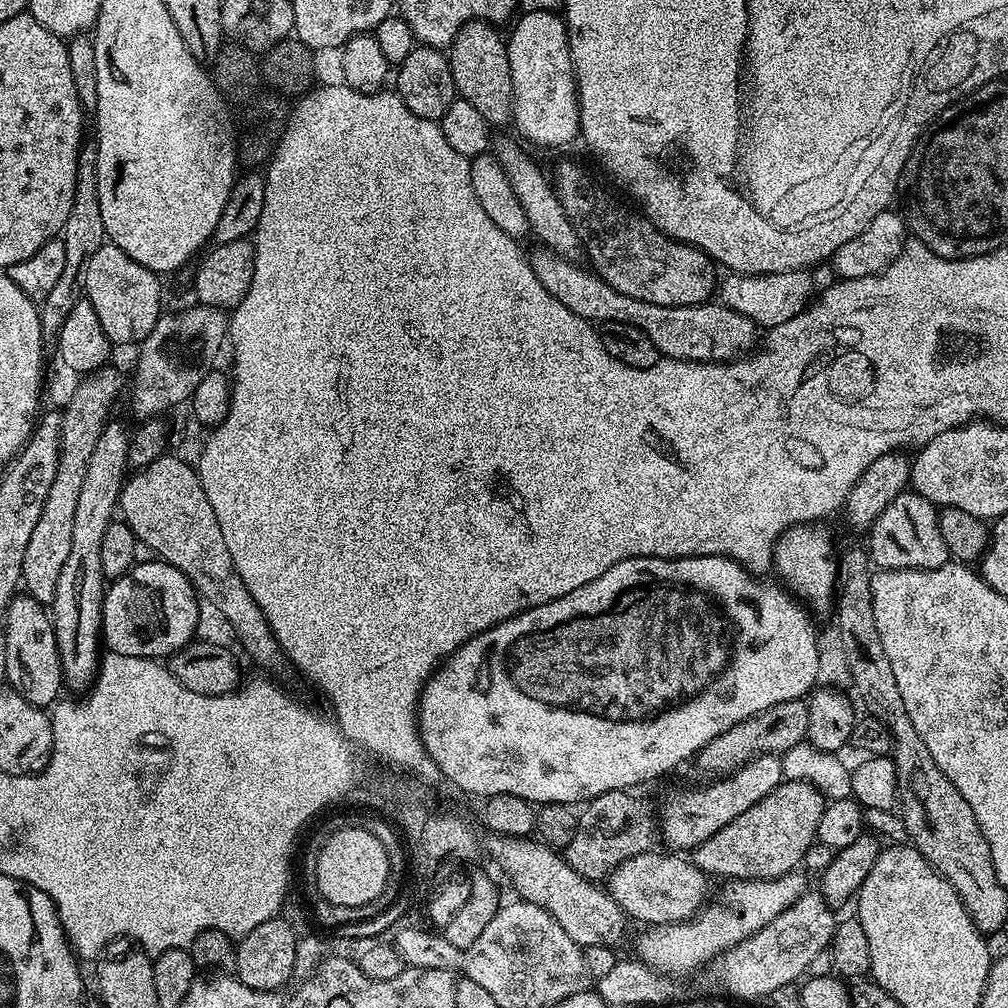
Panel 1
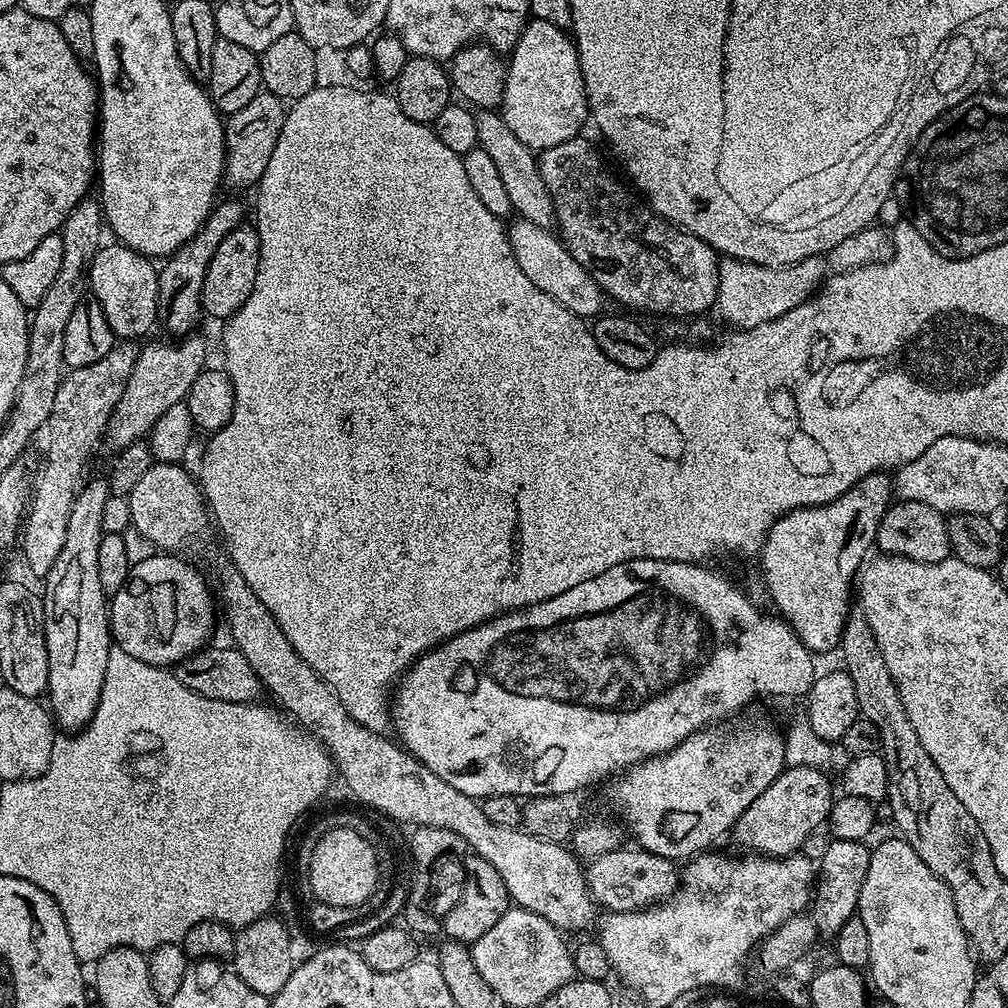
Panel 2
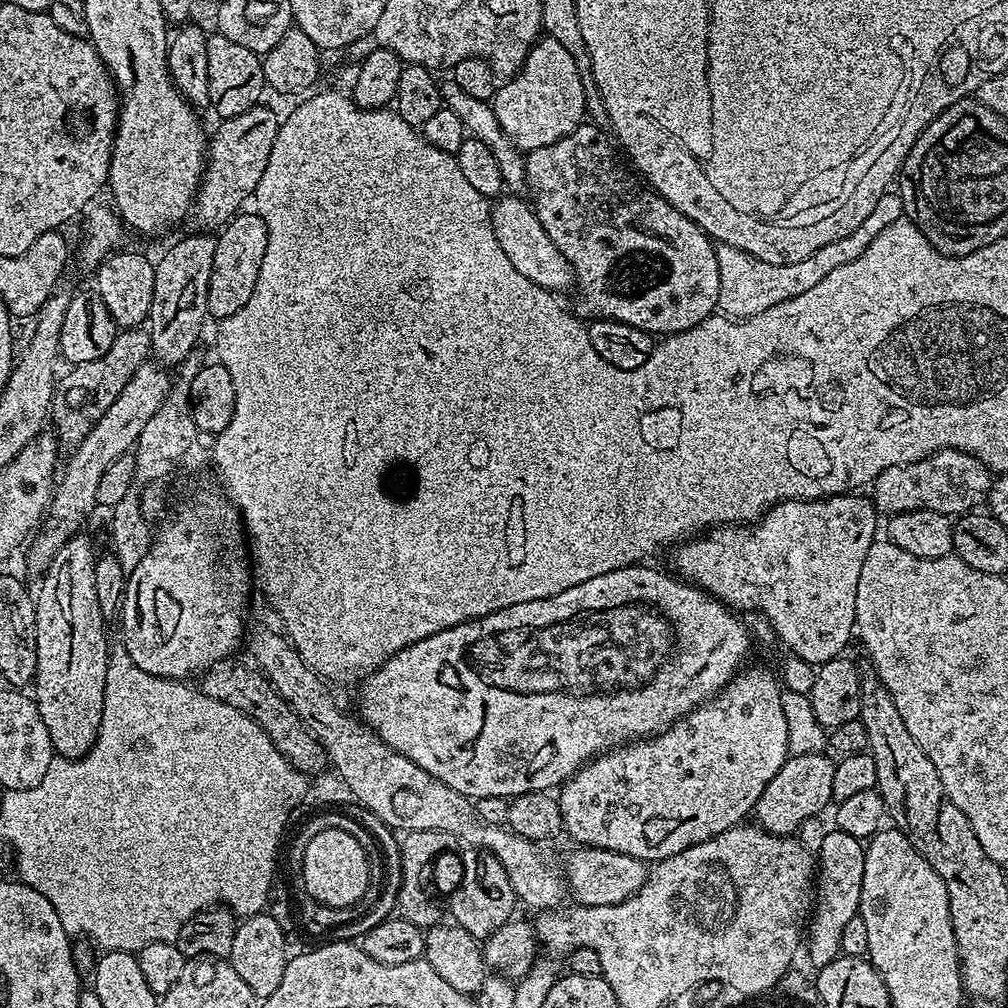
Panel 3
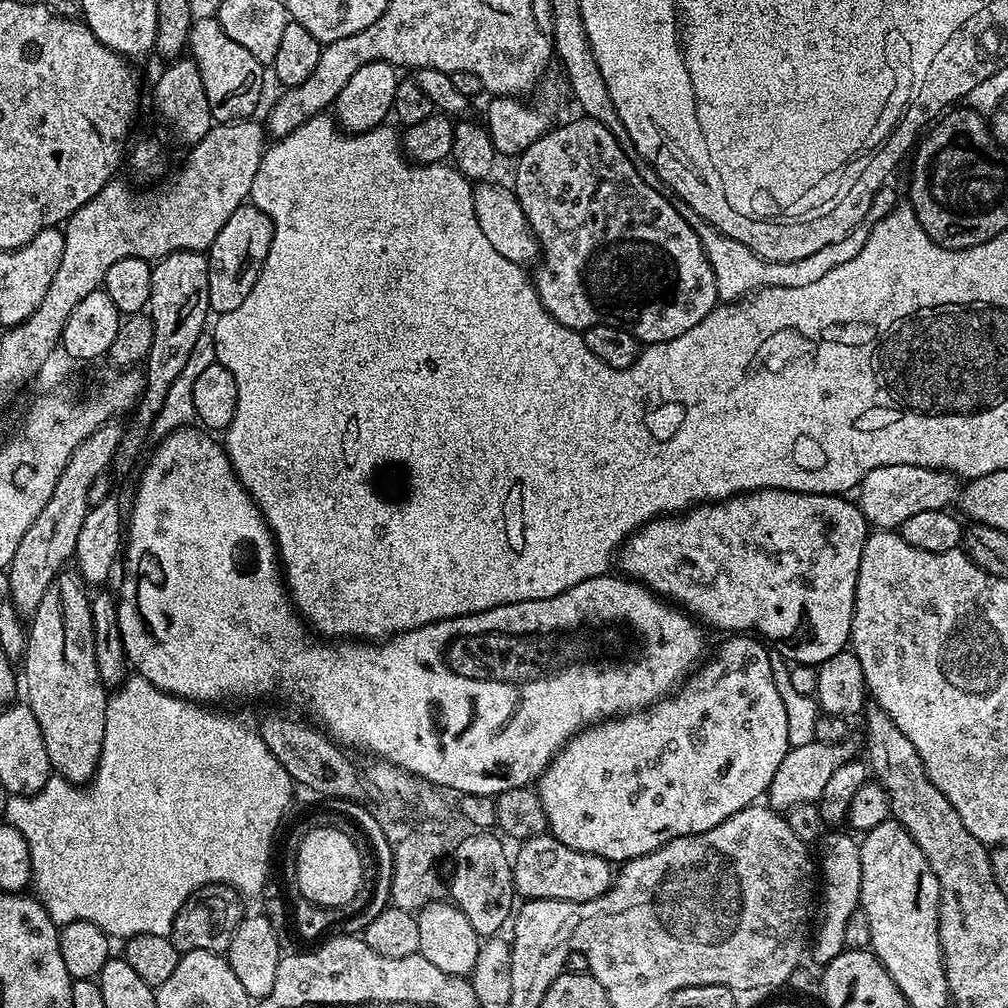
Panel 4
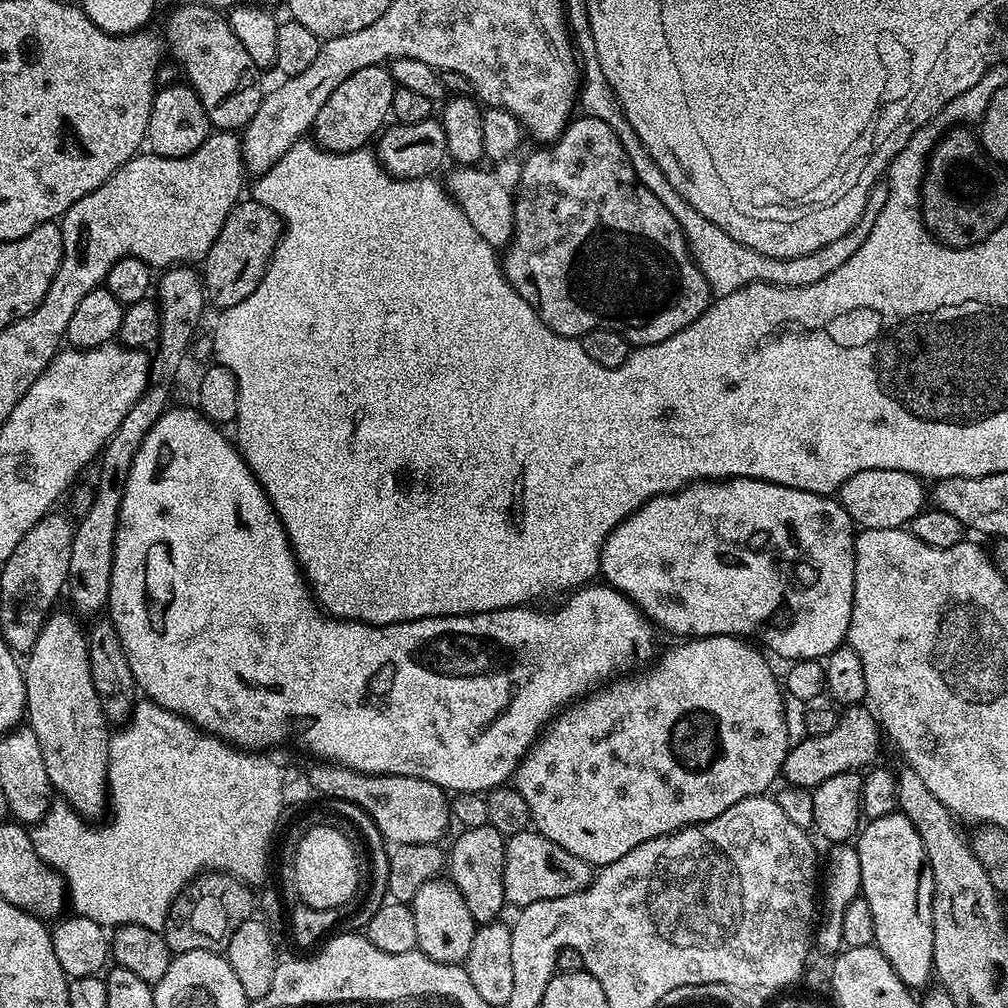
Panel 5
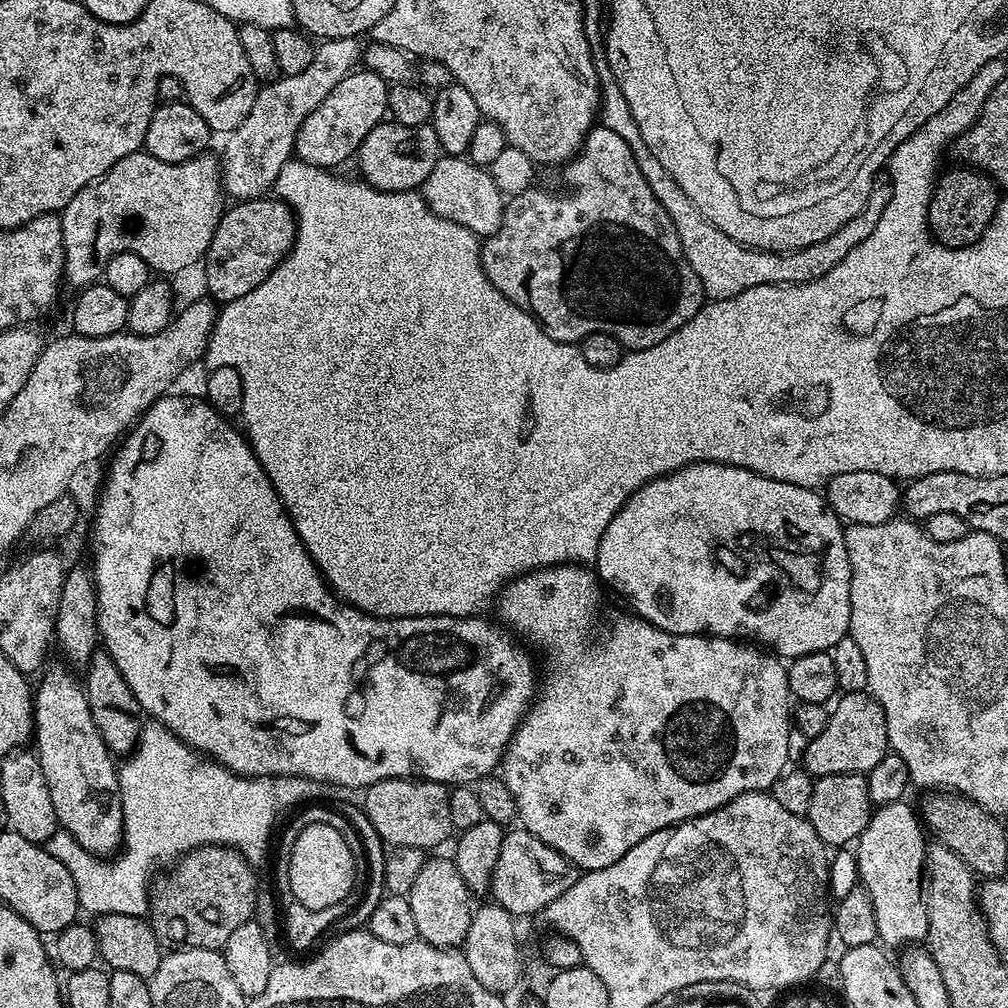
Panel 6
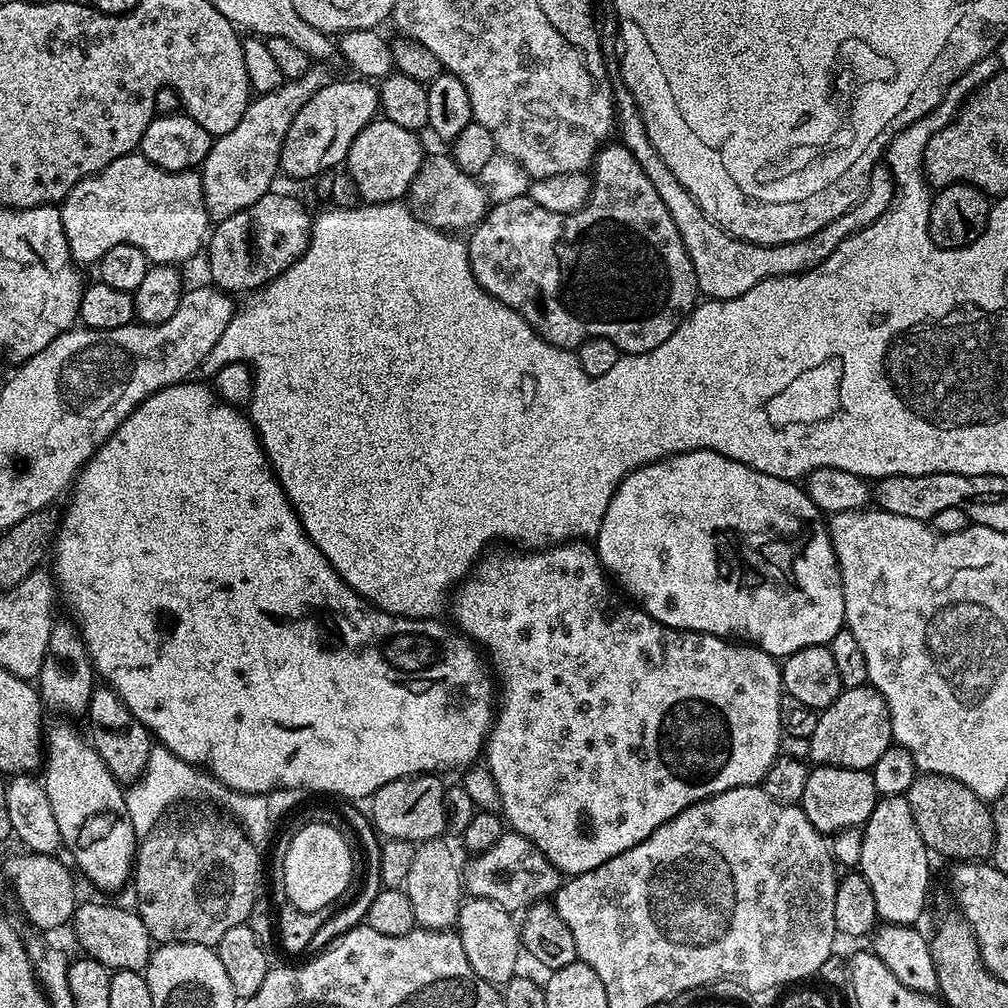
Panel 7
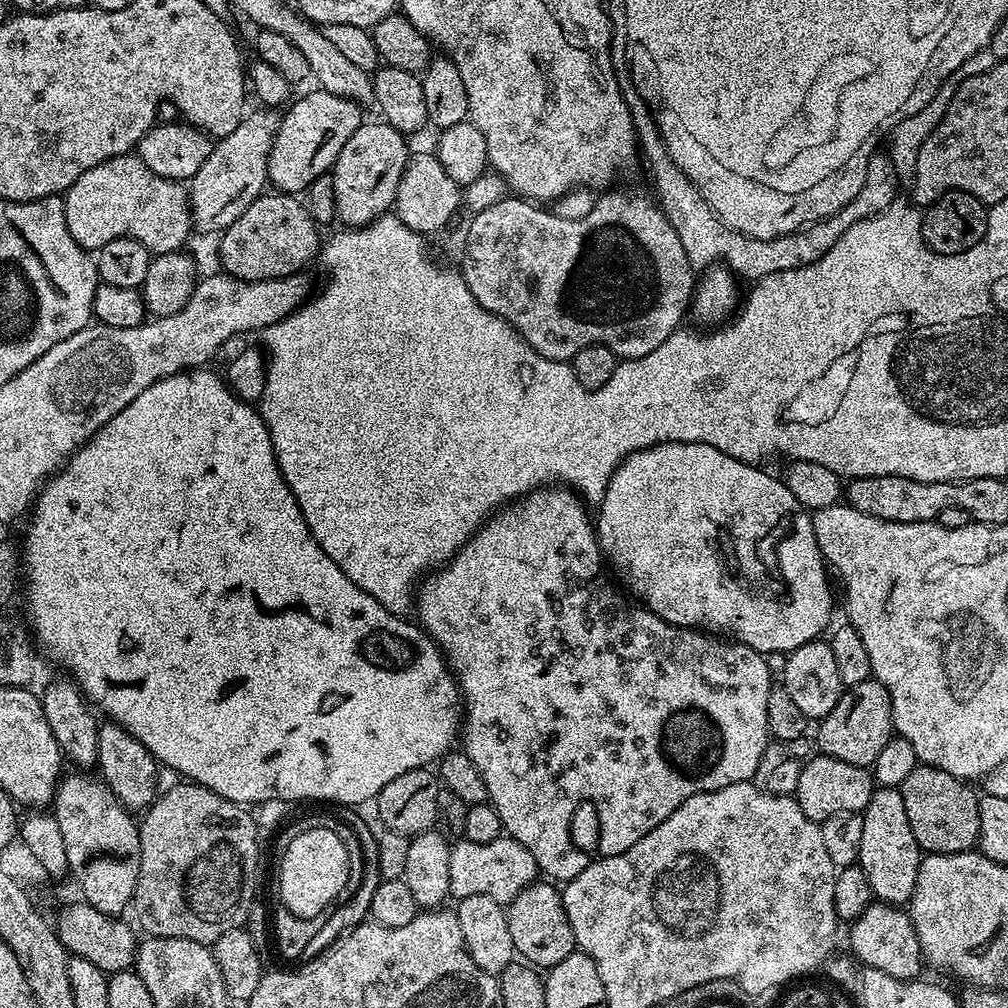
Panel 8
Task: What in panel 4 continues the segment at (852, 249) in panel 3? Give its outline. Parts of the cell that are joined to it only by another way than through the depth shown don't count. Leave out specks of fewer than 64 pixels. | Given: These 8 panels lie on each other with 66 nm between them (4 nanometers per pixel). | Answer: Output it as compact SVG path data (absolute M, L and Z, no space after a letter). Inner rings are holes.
M891 186L880 188L870 202L870 210L858 226L846 238L838 238L838 242L830 242L830 246L822 246L822 250L810 254L806 258L798 258L798 262L774 262L773 260L764 260L752 248L747 248L742 242L731 240L725 232L720 232L710 222L706 222L686 202L681 200L675 201L678 214L686 218L688 225L698 234L698 242L702 242L702 250L710 262L710 270L714 270L714 282L716 283L716 294L721 301L735 302L751 296L753 292L759 292L761 288L793 288L794 286L811 286L812 283L818 282L830 270L842 266L845 262L850 262L862 246L866 246L866 238L870 238L870 230L882 218L886 218L896 207L898 197Z

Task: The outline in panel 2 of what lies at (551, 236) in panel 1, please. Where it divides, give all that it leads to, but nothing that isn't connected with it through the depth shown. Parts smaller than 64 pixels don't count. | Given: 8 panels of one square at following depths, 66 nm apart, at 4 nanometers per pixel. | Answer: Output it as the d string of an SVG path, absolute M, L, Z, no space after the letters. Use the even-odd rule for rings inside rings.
M480 110L475 115L478 126L477 145L482 150L486 150L486 154L490 154L494 166L498 166L498 175L502 177L513 213L519 219L534 222L534 226L551 229L556 219L554 202L550 190L546 190L546 182L542 182L537 153L526 147L515 136L514 130L510 130L510 126L506 126L504 117L500 115L499 111Z

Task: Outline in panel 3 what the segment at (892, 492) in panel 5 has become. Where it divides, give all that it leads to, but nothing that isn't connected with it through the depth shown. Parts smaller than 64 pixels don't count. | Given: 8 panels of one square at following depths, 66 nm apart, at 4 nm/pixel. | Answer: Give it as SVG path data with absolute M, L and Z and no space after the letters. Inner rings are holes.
M944 448L925 460L882 470L882 474L878 474L871 485L870 499L881 513L934 510L943 516L955 518L965 512L979 509L985 503L993 479L988 465L983 464L978 457L959 452L957 448Z

